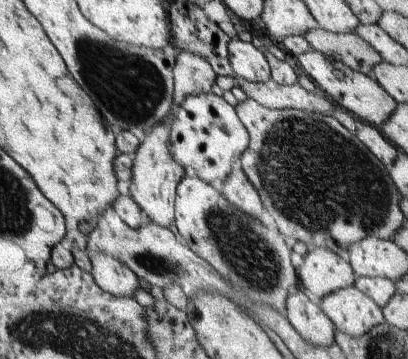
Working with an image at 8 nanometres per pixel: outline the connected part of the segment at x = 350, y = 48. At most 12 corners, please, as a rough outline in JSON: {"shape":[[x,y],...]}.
{"shape":[[309,30],[314,51],[372,76],[383,58],[358,33]]}

